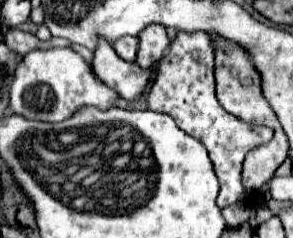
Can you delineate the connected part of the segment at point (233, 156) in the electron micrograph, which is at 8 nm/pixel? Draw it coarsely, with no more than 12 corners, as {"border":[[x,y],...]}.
{"border":[[176,33],[146,101],[206,147],[218,207],[273,131],[218,105],[208,33]]}

